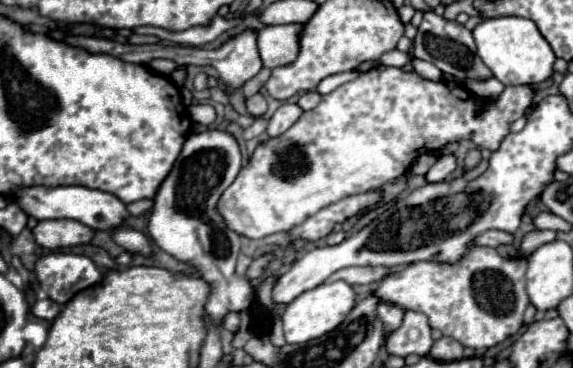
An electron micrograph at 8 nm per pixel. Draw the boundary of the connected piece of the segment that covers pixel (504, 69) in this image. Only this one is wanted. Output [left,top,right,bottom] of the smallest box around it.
[473,17,555,85]

